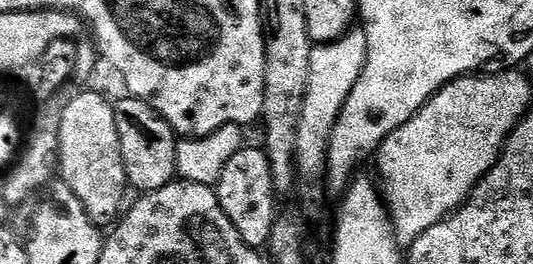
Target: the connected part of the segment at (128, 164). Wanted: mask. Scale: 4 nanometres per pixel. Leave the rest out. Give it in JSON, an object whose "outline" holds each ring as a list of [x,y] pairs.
{"outline":[[[125,97],[115,107],[119,129],[119,149],[123,153],[123,165],[129,178],[128,186],[137,193],[159,191],[174,182],[177,175],[178,136],[169,128],[167,121],[156,115],[144,99]]]}

